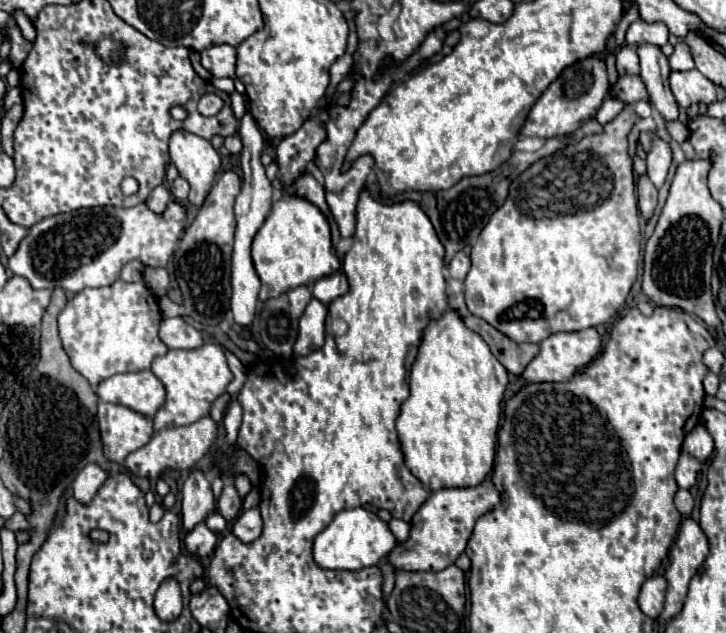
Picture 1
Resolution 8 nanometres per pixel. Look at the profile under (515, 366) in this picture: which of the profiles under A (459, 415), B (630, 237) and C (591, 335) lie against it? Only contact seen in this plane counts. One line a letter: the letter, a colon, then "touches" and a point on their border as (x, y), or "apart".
A: touches (488, 347)
B: touches (501, 331)
C: touches (532, 359)

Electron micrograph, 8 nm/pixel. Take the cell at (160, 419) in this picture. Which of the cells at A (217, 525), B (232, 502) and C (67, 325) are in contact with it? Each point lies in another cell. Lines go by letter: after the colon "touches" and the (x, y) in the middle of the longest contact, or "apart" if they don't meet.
A: apart
B: apart
C: touches (157, 357)

